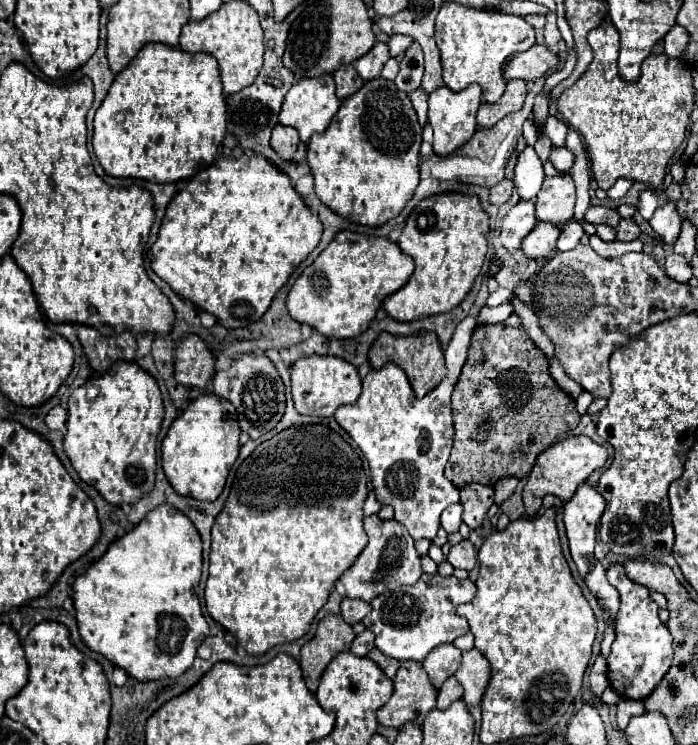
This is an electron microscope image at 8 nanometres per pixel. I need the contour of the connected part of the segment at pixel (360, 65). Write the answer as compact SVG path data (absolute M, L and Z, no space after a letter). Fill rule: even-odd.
M376 42L374 48L368 54L364 54L362 58L358 58L354 62L354 66L356 66L356 72L362 76L362 80L368 82L368 80L374 80L374 78L380 76L380 72L384 68L384 64L388 62L388 58L390 58L388 46L382 44L382 42Z

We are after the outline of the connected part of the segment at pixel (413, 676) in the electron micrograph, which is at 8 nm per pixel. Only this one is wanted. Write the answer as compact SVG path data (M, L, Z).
M404 662L394 678L394 694L378 712L378 722L390 728L400 728L406 722L422 724L424 716L436 706L436 686L428 682L422 664Z

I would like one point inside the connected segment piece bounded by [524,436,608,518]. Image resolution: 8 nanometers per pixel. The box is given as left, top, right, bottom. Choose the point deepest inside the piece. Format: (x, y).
(559, 470)

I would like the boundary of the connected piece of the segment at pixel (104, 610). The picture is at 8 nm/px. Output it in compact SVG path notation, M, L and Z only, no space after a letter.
M172 506L154 508L134 530L112 542L106 554L92 564L84 576L76 578L72 600L84 644L136 680L178 678L192 666L200 642L208 636L200 600L192 592L192 584L200 582L200 570L202 540L198 530L180 510Z

